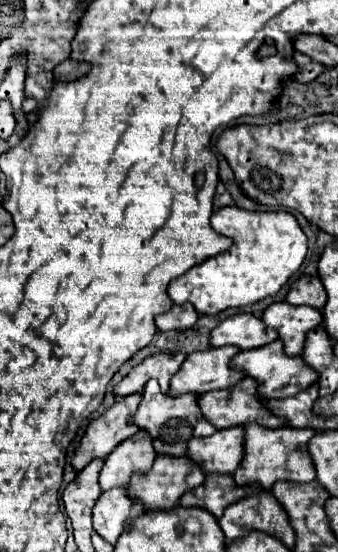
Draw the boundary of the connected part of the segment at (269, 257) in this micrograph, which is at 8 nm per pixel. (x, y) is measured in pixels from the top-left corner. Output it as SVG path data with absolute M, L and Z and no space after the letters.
M237 206L213 210L211 226L215 232L233 238L233 246L215 258L197 264L169 284L175 304L191 302L199 314L219 314L227 308L241 308L277 294L299 270L307 254L307 236L289 212L247 212Z

